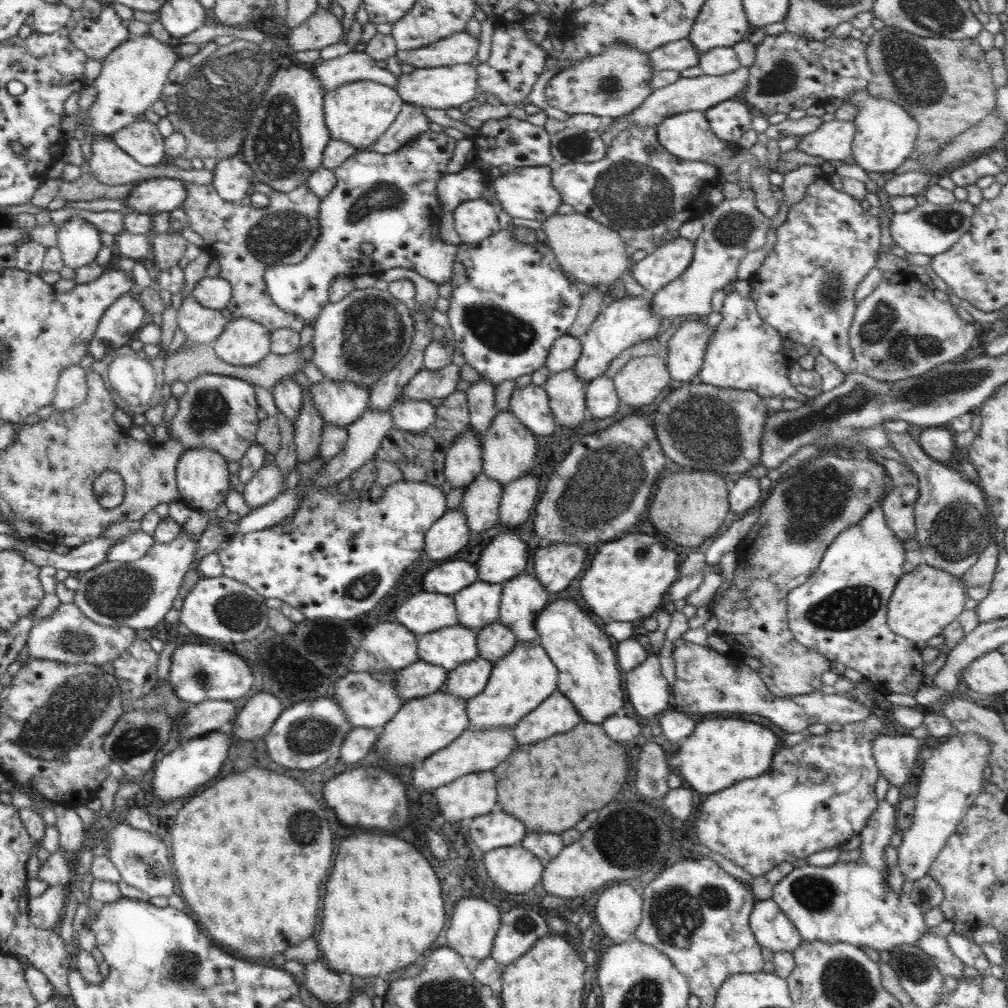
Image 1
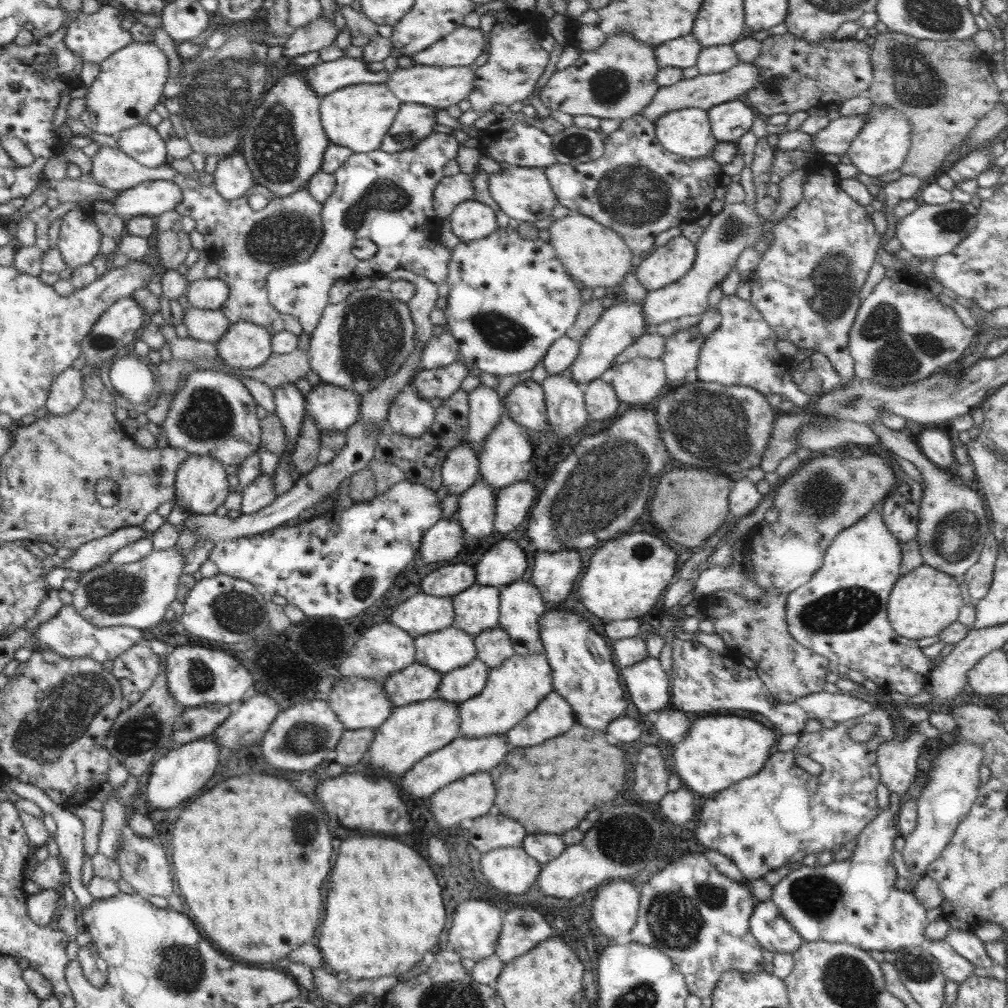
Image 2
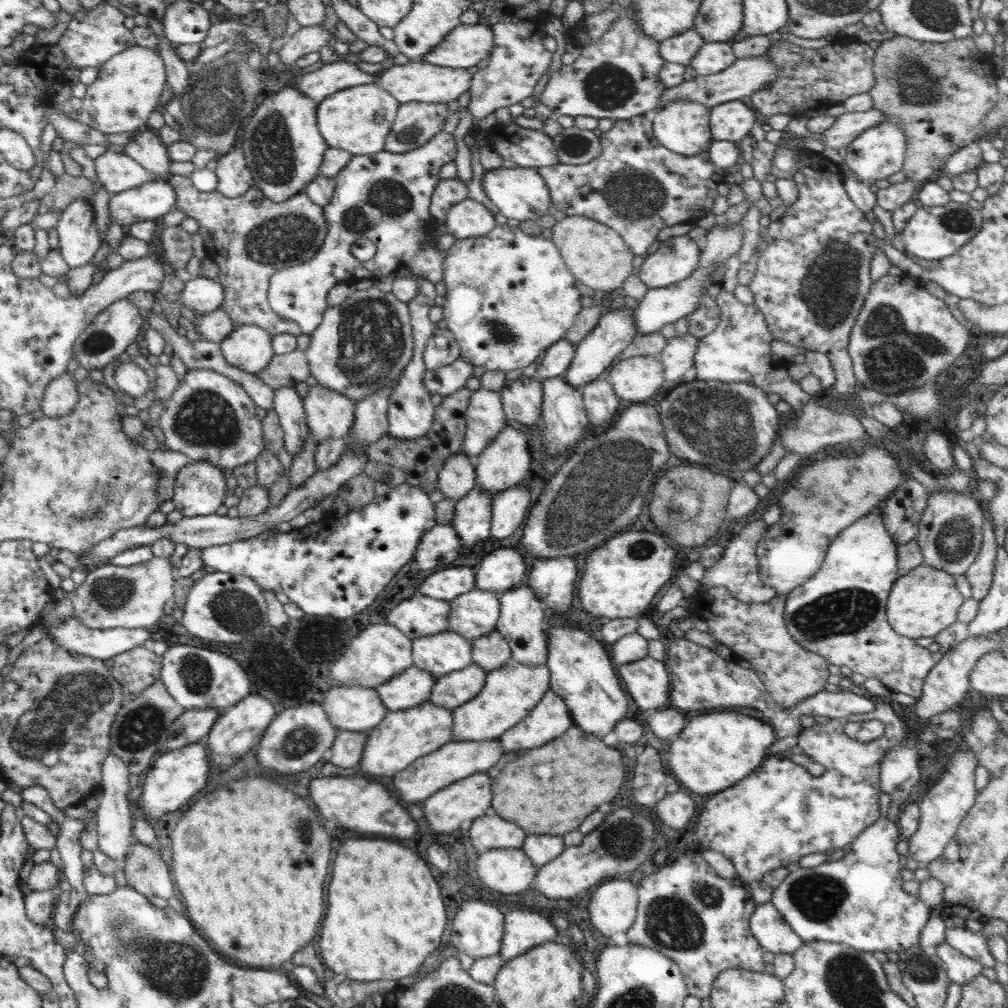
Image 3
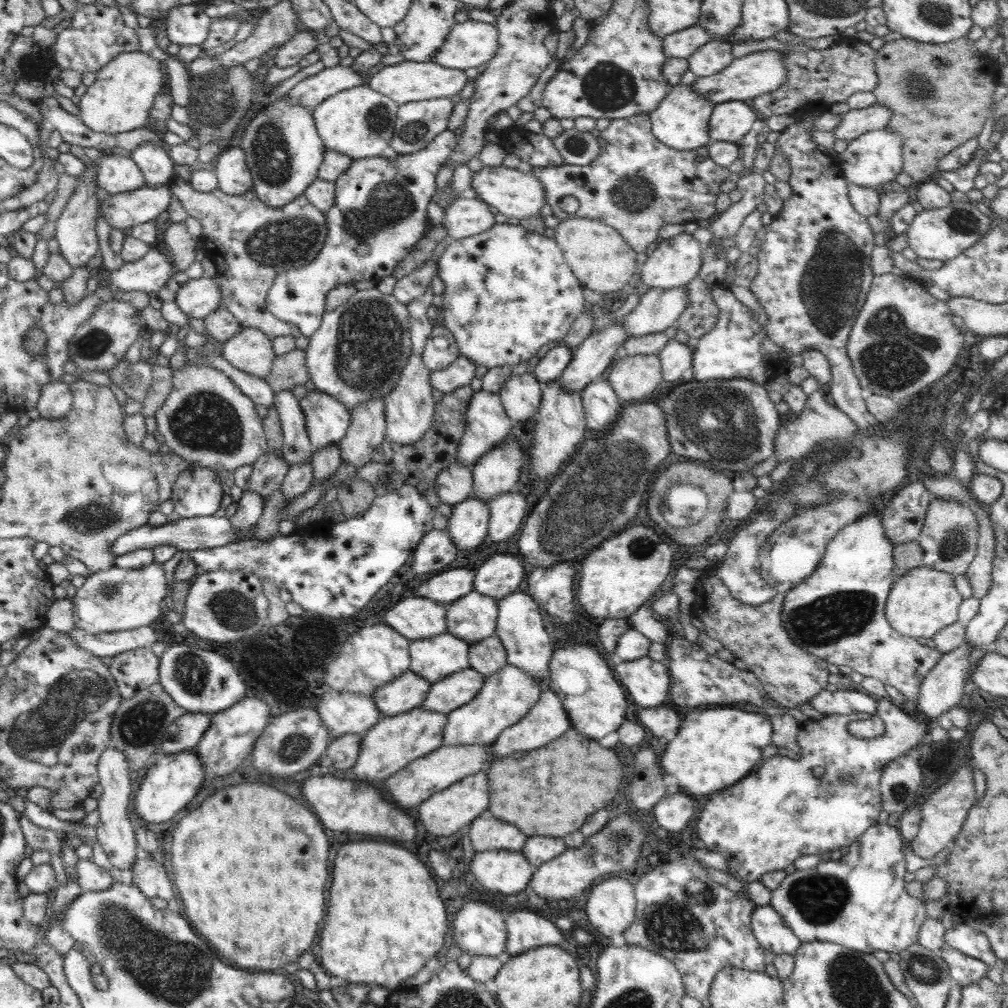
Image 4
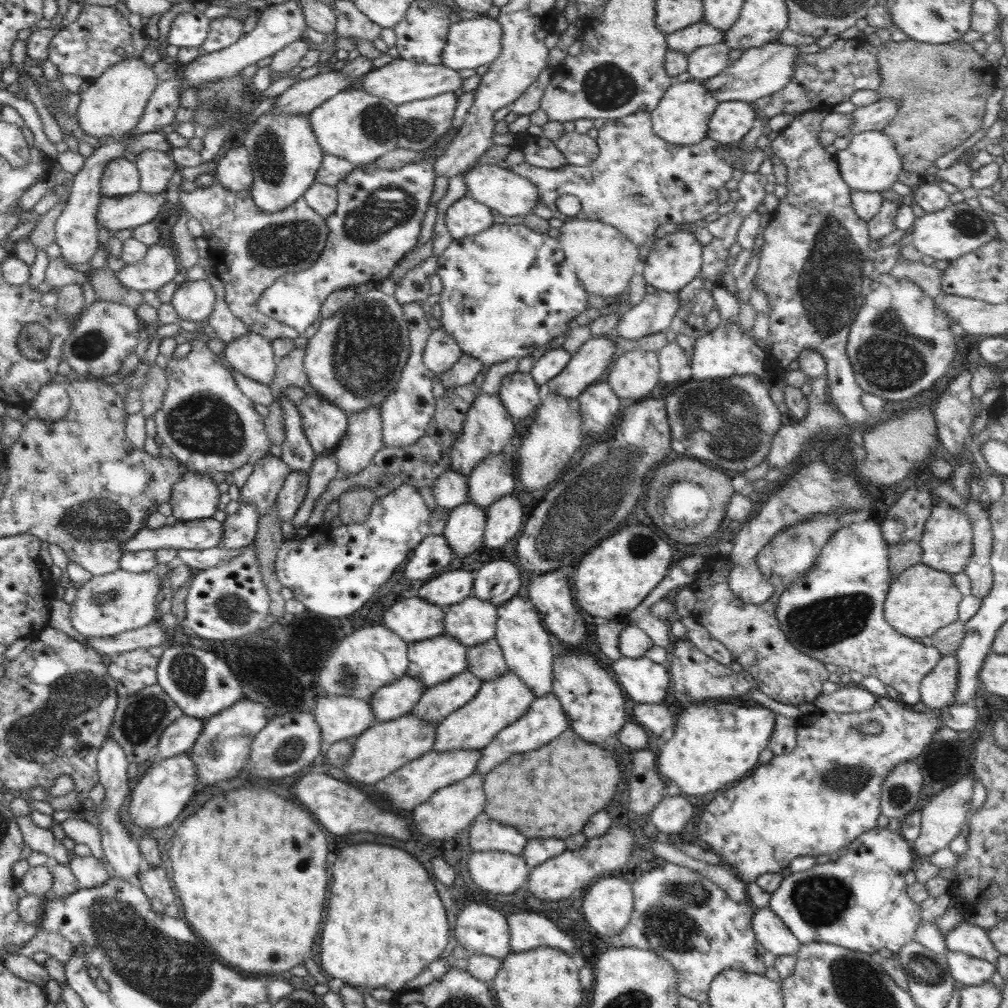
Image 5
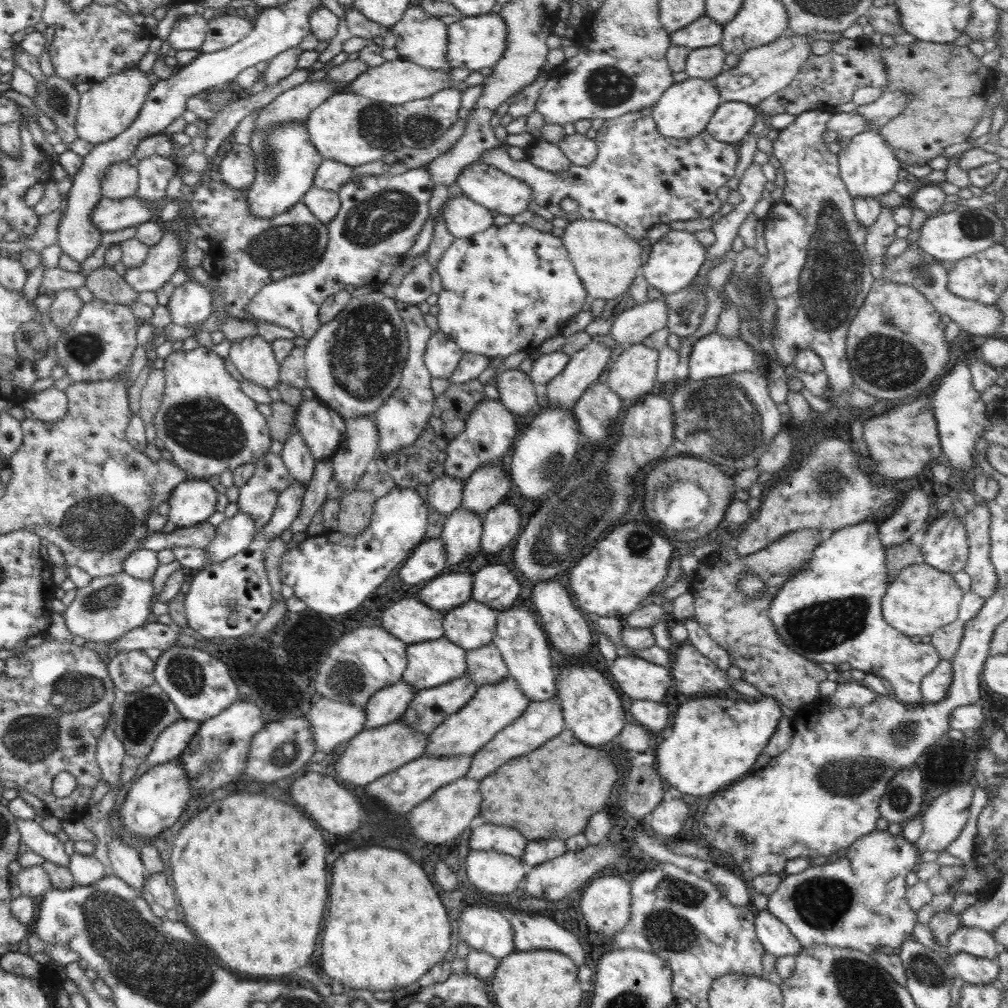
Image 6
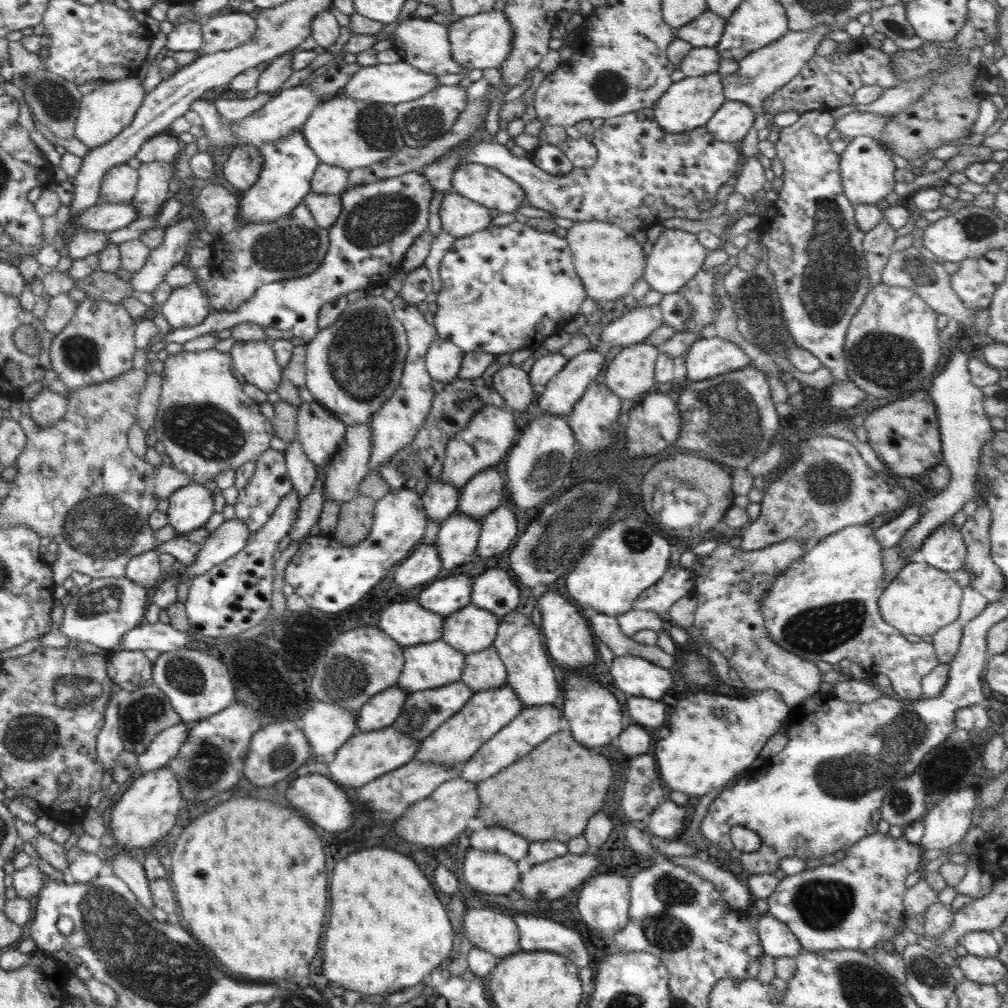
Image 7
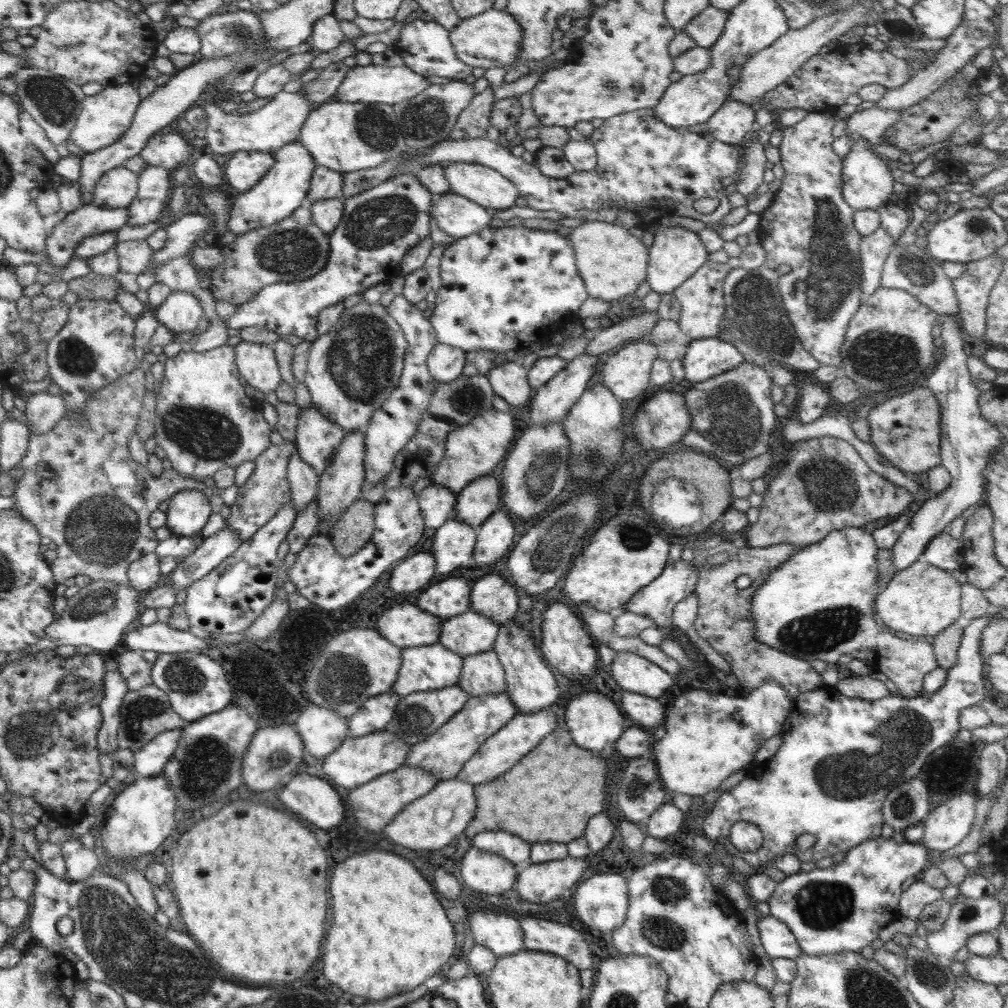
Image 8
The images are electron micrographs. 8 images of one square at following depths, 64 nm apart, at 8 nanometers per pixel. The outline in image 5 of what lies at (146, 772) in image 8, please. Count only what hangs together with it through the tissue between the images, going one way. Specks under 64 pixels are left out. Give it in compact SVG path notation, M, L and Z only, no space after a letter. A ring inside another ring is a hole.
M184 714L179 716L164 729L151 761L186 753L194 746L202 732L204 723L199 718Z

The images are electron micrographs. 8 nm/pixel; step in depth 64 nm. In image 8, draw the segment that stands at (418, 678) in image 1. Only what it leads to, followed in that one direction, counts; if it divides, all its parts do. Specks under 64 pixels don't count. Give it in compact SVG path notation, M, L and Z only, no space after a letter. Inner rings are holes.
M392 690L365 699L365 703L350 718L346 718L349 735L363 737L384 731L396 712L398 701L399 696Z

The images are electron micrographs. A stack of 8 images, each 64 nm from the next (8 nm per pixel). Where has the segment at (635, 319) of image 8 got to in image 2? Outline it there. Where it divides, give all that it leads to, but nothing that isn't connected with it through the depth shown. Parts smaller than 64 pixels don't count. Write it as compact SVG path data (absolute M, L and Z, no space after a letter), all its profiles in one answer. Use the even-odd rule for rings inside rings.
M744 201L726 203L722 211L711 214L704 223L703 235L695 242L696 258L694 266L676 282L671 282L658 290L650 290L642 301L643 313L649 330L655 331L662 323L676 321L682 316L696 316L706 312L709 307L708 294L712 288L720 287L722 281L737 265L737 260L743 250L754 248L760 243L762 226L766 219L756 211L751 210Z

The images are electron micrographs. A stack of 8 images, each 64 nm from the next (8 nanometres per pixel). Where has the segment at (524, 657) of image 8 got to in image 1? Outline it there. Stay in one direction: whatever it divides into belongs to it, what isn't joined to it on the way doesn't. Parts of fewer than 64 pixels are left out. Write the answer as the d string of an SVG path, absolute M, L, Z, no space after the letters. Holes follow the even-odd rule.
M522 572L503 583L499 607L499 621L503 622L514 633L518 641L537 643L538 633L535 629L535 619L552 599L534 573Z

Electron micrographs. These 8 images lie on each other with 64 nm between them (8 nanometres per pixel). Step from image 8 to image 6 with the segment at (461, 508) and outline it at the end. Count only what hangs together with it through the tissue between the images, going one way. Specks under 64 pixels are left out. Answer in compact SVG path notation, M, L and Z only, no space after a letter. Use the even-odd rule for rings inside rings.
M500 461L490 462L476 470L463 486L462 508L478 513L480 517L502 502L510 491L510 476Z

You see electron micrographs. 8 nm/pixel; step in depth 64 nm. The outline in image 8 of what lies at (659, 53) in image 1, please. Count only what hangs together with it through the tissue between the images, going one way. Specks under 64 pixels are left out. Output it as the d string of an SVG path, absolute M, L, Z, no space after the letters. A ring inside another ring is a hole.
M709 5L700 15L692 18L687 26L684 26L684 33L701 48L710 49L722 35L728 16L728 11Z

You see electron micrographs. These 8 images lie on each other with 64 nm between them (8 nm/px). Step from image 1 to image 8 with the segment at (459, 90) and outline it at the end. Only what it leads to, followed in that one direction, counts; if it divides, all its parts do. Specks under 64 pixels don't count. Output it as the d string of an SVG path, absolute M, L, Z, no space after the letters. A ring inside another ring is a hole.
M355 65L350 68L350 72L344 77L342 84L336 91L334 100L395 105L398 102L408 100L408 98L424 92L430 85L426 79L427 77L421 77L420 74L410 70L408 66Z

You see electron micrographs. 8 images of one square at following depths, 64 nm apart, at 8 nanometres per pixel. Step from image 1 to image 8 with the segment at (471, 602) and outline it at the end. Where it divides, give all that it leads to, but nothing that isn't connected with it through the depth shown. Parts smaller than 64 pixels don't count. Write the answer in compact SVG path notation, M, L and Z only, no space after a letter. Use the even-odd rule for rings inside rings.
M472 609L443 621L439 642L462 658L492 650L499 626Z

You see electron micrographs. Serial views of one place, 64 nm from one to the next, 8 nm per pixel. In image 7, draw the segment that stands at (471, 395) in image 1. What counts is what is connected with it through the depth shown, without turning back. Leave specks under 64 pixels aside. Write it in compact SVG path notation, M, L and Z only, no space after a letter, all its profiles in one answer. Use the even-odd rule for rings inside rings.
M486 405L472 416L464 430L447 443L442 475L439 480L452 484L460 491L474 474L496 468L507 457L519 433L520 430L514 423L512 411L506 406Z

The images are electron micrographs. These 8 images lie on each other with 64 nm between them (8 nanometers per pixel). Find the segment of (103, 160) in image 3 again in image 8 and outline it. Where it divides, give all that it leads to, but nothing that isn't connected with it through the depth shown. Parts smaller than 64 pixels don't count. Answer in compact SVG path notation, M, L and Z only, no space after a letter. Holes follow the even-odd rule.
M124 165L108 170L93 188L91 204L99 207L127 208L137 193L138 175Z

